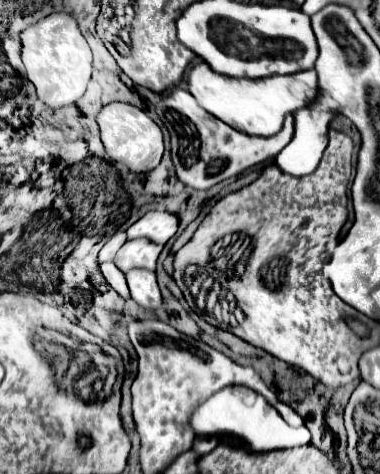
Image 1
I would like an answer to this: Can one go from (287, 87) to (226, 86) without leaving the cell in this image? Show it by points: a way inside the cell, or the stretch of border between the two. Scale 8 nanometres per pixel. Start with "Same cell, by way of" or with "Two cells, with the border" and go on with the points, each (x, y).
Same cell, by way of (257, 92)

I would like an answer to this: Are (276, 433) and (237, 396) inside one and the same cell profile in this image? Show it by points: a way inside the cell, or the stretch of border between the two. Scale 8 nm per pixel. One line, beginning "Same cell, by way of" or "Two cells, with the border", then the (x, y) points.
Same cell, by way of (244, 411)

